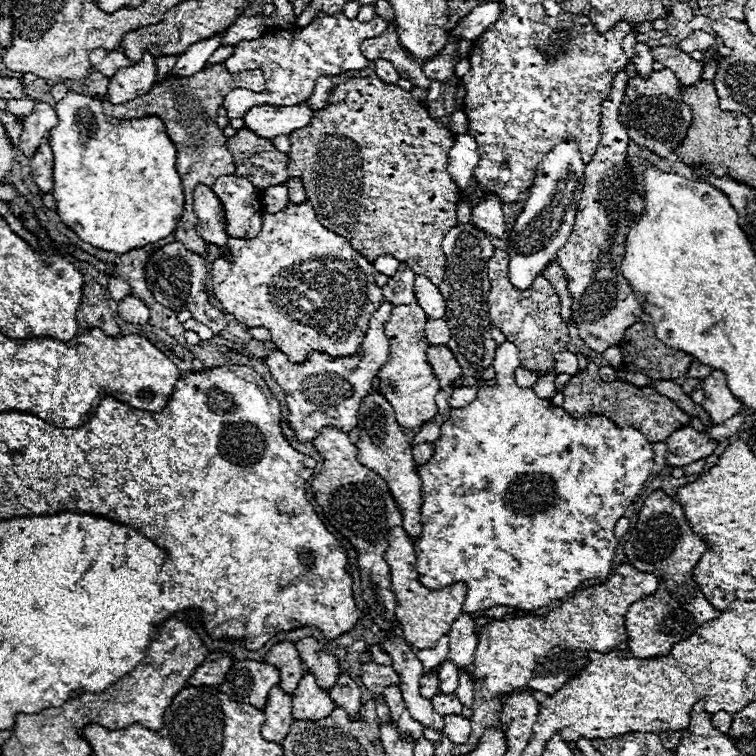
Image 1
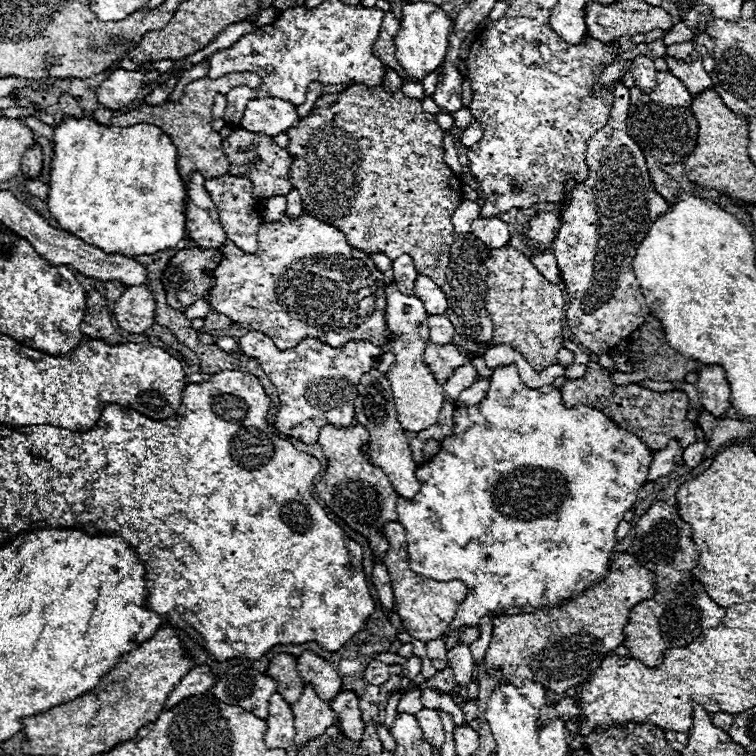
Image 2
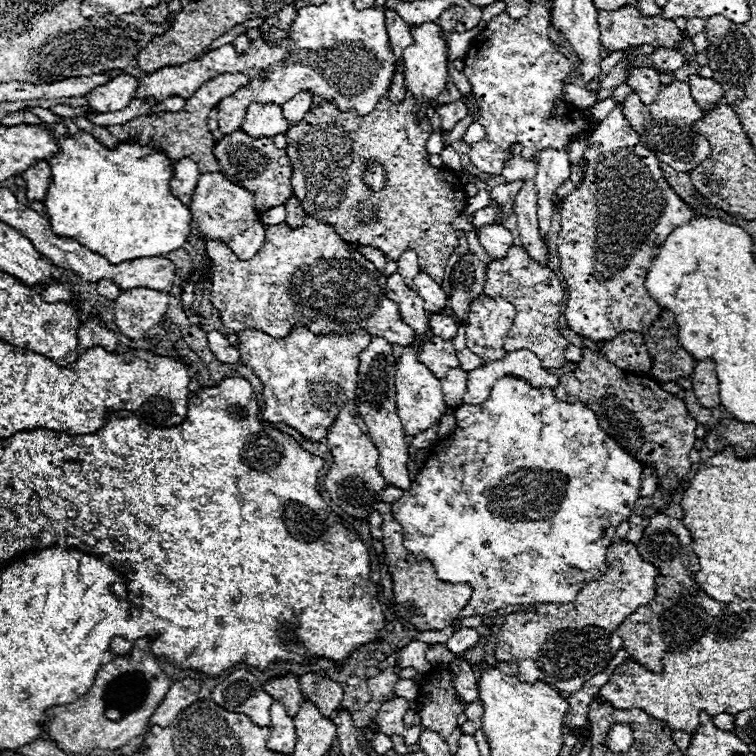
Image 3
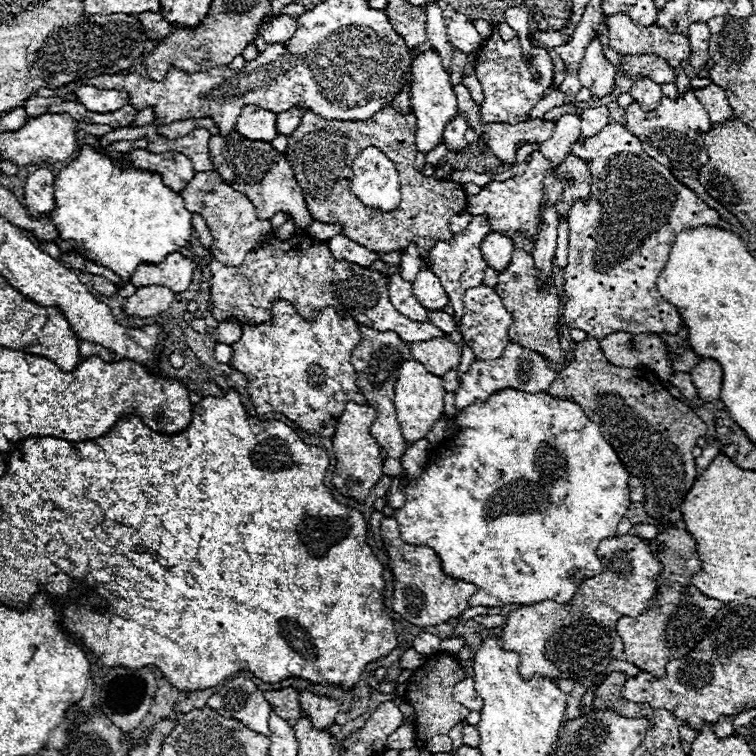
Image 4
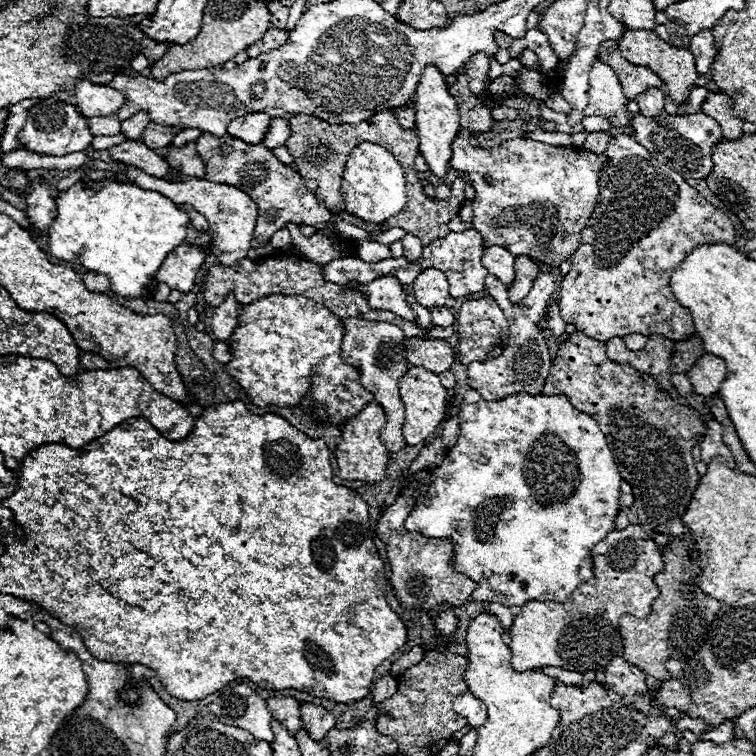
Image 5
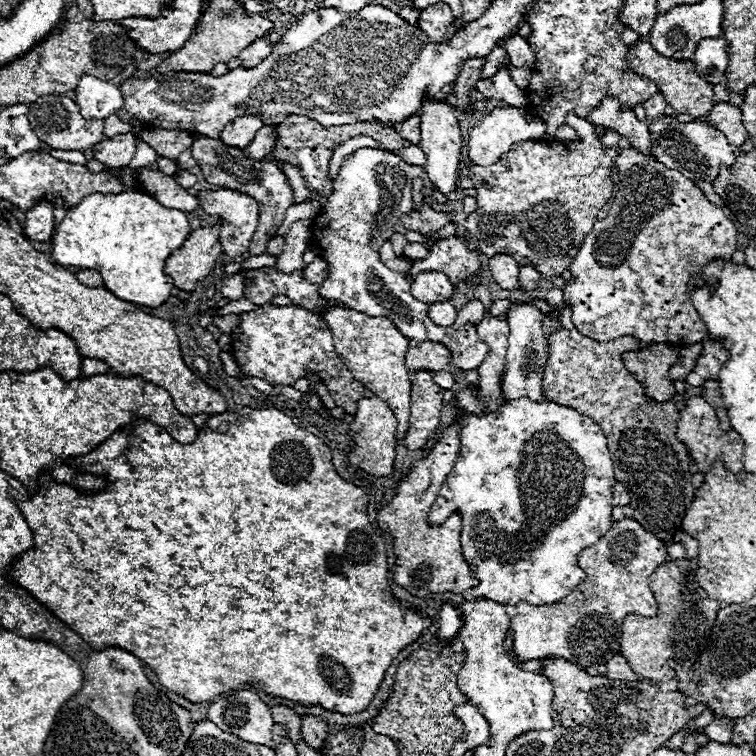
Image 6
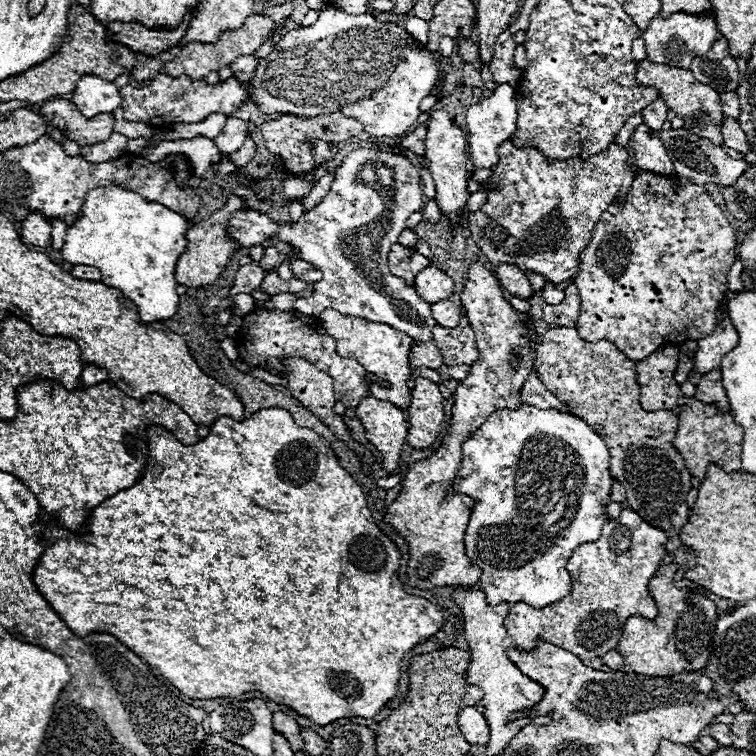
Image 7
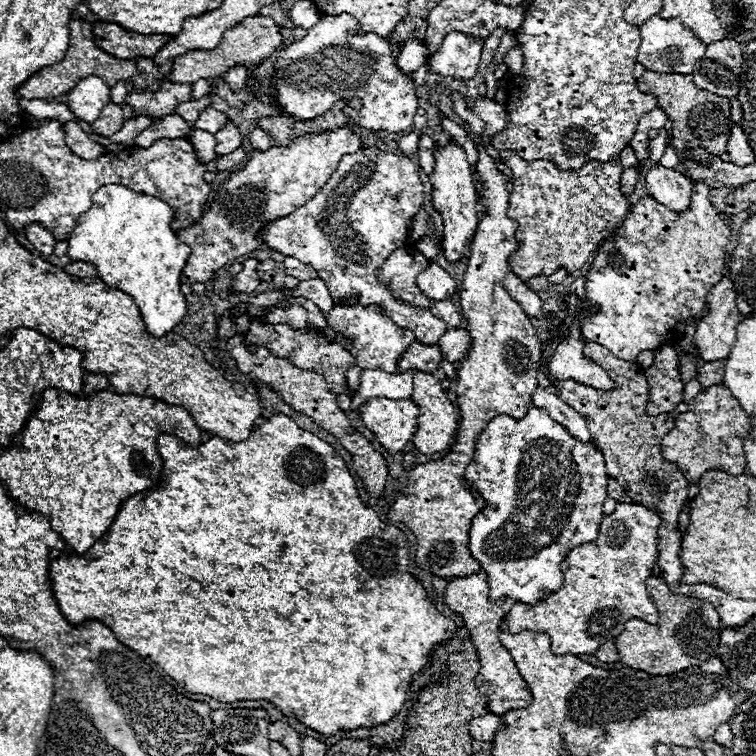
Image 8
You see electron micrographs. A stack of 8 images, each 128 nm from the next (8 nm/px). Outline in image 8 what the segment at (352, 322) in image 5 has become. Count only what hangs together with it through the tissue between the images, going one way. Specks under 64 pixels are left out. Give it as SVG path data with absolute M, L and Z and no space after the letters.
M334 306L326 314L326 326L336 332L336 342L342 344L354 358L360 368L368 370L386 370L390 374L398 372L398 360L402 352L416 340L414 332L398 328L388 316L382 316L376 308L360 308L360 306Z

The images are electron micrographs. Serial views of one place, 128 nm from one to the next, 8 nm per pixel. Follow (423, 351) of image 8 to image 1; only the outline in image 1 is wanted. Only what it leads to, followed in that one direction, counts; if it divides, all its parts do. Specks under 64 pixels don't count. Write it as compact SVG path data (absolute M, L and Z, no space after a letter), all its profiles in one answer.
M430 346L426 352L430 366L434 368L434 374L438 376L442 388L448 388L462 376L462 368L456 362L454 354L446 346Z

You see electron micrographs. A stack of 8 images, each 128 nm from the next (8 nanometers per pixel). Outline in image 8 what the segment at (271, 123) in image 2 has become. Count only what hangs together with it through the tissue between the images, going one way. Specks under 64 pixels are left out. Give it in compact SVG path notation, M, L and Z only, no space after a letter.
M226 122L226 126L222 130L218 130L216 134L216 154L222 156L222 154L230 154L234 152L236 148L242 146L242 134L240 130L236 128L234 122Z

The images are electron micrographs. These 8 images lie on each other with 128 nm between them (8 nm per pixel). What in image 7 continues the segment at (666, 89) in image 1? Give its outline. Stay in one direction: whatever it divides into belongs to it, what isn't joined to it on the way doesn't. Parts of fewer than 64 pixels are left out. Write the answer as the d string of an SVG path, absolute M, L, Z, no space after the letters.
M674 128L660 130L660 132L656 132L656 136L662 140L664 148L670 152L670 156L674 156L674 170L680 176L690 178L694 184L702 184L704 186L704 184L714 182L714 184L720 184L720 186L728 186L728 184L734 184L736 178L742 176L744 170L750 166L744 160L730 158L724 152L724 146L716 146L710 140L694 136L692 132L688 132L684 128L678 128L678 130L674 130Z

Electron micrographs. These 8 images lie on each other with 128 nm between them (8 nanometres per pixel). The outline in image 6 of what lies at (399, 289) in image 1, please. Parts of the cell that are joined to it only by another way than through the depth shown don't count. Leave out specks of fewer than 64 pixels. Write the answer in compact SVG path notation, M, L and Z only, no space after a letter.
M408 242L404 246L404 256L410 258L410 260L420 260L420 258L426 258L428 256L428 248L420 242Z

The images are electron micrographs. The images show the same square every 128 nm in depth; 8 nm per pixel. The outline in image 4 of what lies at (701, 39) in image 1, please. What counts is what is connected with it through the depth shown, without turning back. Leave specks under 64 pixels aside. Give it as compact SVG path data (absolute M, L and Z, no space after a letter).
M652 54L622 56L622 72L628 74L628 76L634 76L634 74L648 76L658 84L666 84L666 82L676 80L676 70L670 68L666 60L656 58Z

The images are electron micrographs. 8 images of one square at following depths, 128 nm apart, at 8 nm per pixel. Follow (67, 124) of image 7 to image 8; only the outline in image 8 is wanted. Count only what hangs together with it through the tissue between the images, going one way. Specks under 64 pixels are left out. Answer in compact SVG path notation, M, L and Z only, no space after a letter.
M106 104L106 108L102 110L102 116L98 116L98 120L94 124L90 124L92 132L96 132L98 136L110 138L114 132L118 132L124 124L124 116L122 116L122 108L120 104Z

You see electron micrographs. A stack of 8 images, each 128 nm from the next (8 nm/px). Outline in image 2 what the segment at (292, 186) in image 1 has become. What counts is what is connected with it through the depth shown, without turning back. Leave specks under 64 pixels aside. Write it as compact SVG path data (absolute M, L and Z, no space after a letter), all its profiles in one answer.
M292 188L292 192L286 196L286 200L288 200L286 214L288 216L300 216L302 214L302 198L300 198L300 192L296 188Z

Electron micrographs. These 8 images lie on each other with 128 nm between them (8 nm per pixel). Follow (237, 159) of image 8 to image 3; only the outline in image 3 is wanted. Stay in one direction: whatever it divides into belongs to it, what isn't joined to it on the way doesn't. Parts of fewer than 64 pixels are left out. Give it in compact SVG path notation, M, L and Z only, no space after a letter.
M300 92L298 96L290 98L290 100L282 106L282 108L284 108L284 116L286 116L286 120L288 120L290 124L300 122L300 120L304 118L304 114L310 110L312 100L314 100L312 92Z

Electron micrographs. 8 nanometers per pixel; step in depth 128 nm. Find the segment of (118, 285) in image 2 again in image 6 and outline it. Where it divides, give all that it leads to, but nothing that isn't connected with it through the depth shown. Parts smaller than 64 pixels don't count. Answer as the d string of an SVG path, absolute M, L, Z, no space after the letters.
M80 270L76 276L78 276L78 280L80 280L82 284L86 284L88 288L102 288L102 286L104 286L102 274L96 272L96 270Z

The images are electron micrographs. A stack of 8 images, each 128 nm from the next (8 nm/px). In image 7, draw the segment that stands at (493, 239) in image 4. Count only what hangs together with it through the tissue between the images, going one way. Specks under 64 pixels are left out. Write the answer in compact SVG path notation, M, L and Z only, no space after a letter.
M498 264L496 266L496 276L498 276L502 288L508 290L512 296L520 296L522 300L530 298L532 288L528 284L526 274L518 266L514 266L514 264Z

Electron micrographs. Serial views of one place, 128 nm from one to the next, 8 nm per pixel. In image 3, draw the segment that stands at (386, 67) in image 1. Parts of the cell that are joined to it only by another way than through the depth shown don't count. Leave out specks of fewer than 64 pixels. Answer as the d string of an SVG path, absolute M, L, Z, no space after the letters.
M394 72L394 78L392 78L390 90L388 90L388 98L394 104L398 104L398 102L402 102L406 98L406 94L408 94L408 90L404 86L404 74L402 72Z

